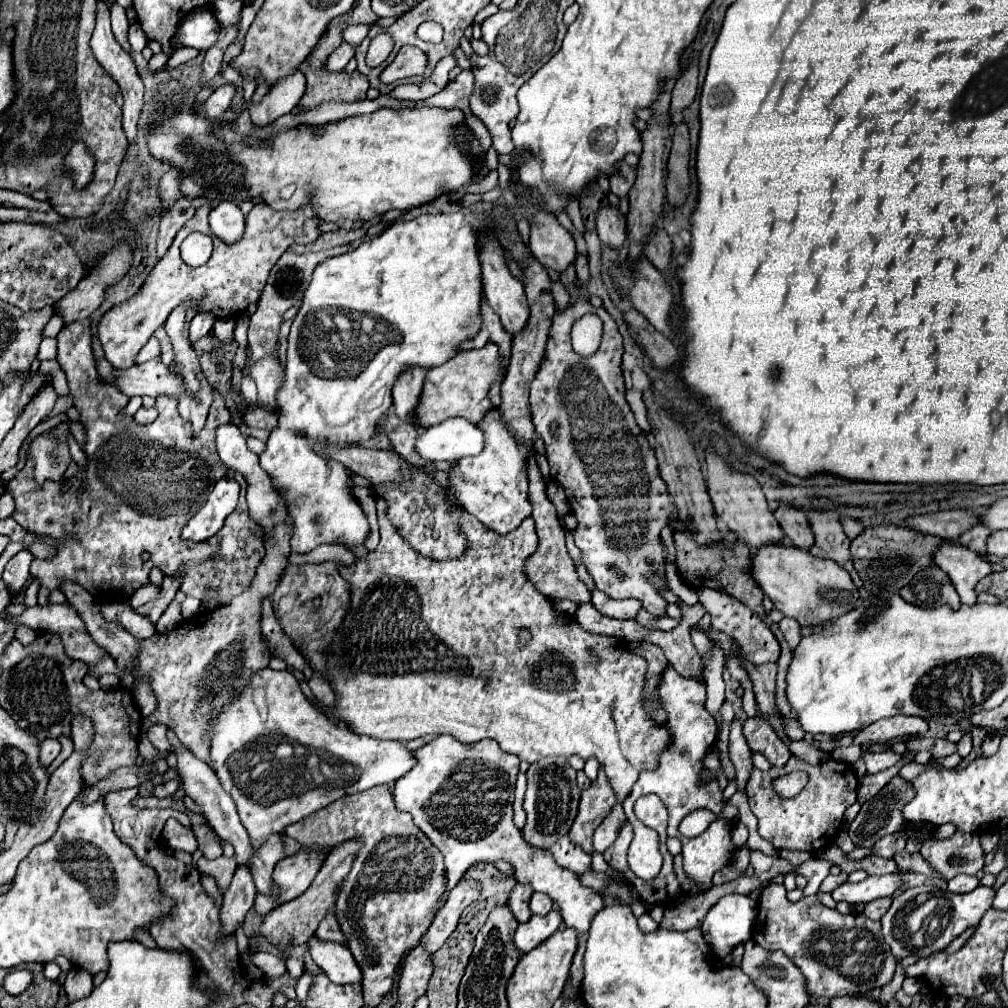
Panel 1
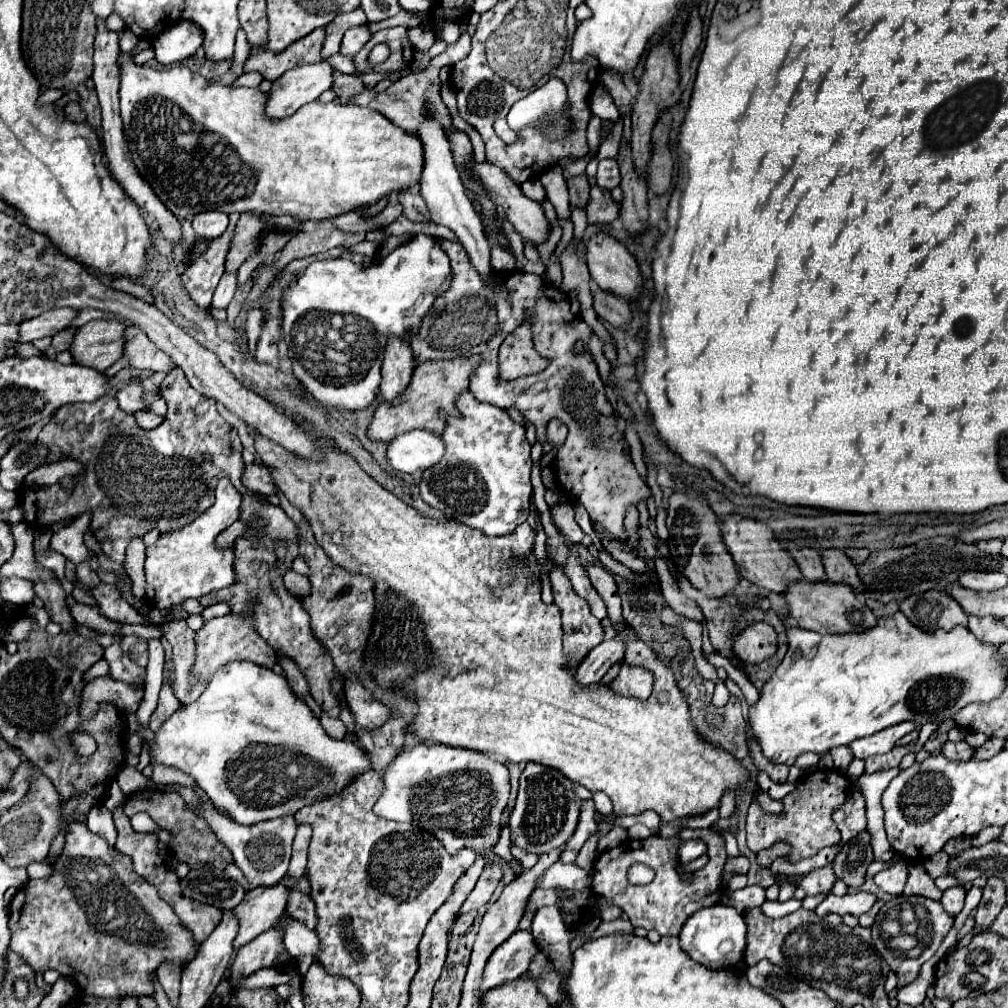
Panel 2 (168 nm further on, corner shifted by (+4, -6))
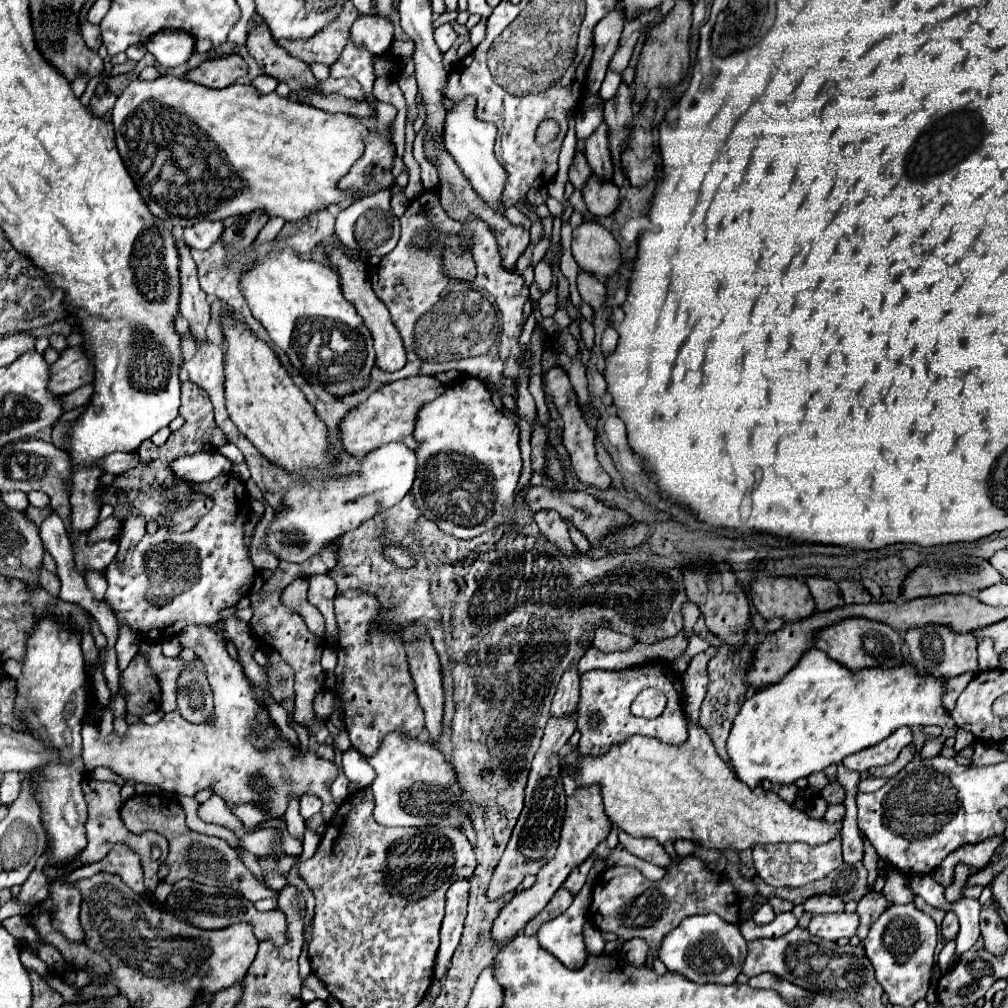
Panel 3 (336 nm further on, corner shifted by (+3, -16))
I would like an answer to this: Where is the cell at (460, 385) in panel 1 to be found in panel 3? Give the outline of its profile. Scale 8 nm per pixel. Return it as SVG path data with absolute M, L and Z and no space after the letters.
M422 374L398 380L398 382L384 384L380 390L372 392L366 402L358 404L342 420L340 432L342 432L344 448L356 458L364 458L366 452L372 452L374 448L384 446L388 442L404 442L406 446L416 448L418 446L418 442L414 440L416 416L418 416L420 408L426 402L436 400L438 396L442 396L444 390L446 390L444 384L440 384L434 376L422 376Z

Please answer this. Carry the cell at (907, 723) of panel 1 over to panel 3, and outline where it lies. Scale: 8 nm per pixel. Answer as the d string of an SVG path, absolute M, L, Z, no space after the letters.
M902 726L894 734L890 734L886 740L878 742L876 746L870 746L870 748L864 748L856 754L846 756L842 760L842 764L850 770L856 770L856 772L864 772L874 766L886 766L886 764L894 762L898 758L900 750L904 746L908 746L910 742L912 742L912 730Z

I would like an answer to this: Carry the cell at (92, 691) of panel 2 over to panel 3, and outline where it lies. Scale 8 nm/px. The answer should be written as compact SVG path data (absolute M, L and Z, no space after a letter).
M136 654L130 666L120 674L120 688L126 690L128 714L142 716L142 712L160 708L160 684L142 654Z

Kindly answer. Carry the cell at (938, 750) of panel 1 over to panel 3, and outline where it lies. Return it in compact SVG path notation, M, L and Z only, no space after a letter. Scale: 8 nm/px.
M976 742L976 750L972 756L972 766L988 766L988 764L998 764L1002 760L1006 760L1004 752L998 752L998 746L994 742Z

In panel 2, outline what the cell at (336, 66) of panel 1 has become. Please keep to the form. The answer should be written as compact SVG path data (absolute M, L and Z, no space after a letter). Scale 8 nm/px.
M361 24L361 26L351 26L345 36L343 36L343 44L341 44L341 54L347 54L347 56L355 56L369 40L371 40L371 30L367 24Z

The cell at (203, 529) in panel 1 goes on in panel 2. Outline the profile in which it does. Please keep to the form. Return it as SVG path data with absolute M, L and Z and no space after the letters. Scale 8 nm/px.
M221 478L217 484L217 504L203 512L195 522L163 532L159 540L145 550L145 596L153 608L167 610L181 606L187 598L201 598L213 590L233 586L235 572L235 548L217 548L215 538L229 528L241 514L241 492L231 484L229 478Z

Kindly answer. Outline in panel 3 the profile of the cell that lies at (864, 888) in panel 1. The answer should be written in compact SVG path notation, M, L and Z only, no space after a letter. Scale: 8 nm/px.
M840 912L840 914L816 914L808 926L812 936L824 938L824 940L838 940L838 938L852 938L858 928L858 914L852 912Z

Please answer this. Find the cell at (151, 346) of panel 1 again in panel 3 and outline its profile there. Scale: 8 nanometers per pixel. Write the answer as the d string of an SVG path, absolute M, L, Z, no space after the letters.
M86 384L66 396L62 396L62 406L66 410L72 410L72 408L78 408L78 406L84 406L86 402L90 402L90 396L94 394L94 386L92 384Z

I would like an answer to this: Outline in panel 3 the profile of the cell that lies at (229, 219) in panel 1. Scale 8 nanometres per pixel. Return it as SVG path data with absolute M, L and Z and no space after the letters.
M198 222L184 228L184 242L196 250L208 250L224 232L222 222Z

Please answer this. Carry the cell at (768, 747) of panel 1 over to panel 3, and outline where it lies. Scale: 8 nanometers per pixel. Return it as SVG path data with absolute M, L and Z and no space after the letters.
M770 780L768 782L762 782L762 786L766 788L766 790L770 790L770 792L776 792L782 800L786 800L786 802L794 802L794 798L796 798L796 792L798 792L798 788L794 786L794 784L770 784Z

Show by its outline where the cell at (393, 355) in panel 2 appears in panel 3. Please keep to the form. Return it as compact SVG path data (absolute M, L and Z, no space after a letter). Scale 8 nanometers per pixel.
M328 246L326 252L328 252L330 260L332 260L332 266L336 266L336 270L338 270L338 276L340 276L340 282L342 282L342 292L344 292L344 296L358 308L358 314L364 318L364 324L366 324L368 330L372 332L378 368L382 368L382 370L386 370L386 372L396 372L396 370L404 368L404 364L406 364L406 350L404 350L402 338L398 336L398 330L396 330L394 324L392 324L392 318L390 318L388 308L386 308L384 302L378 300L376 294L372 292L366 264L364 264L362 260L354 260L354 258L344 256L336 246Z

